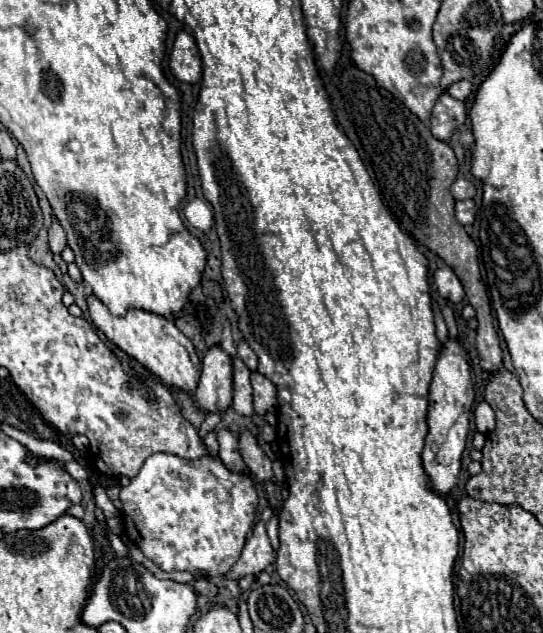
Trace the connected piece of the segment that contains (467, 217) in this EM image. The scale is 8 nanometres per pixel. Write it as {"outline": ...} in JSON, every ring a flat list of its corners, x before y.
{"outline":[[473,200,456,201,455,217,462,225,472,224,475,220,477,207]]}

